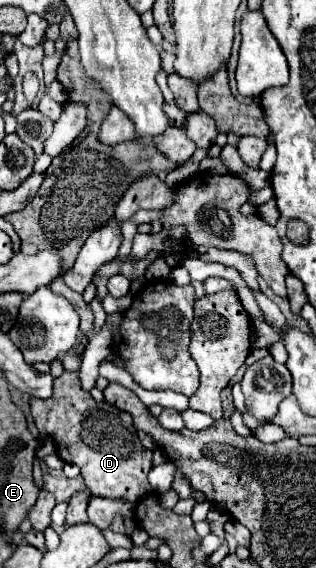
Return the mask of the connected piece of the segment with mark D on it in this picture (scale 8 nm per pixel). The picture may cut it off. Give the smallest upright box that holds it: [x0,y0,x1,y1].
[31,370,153,502]

